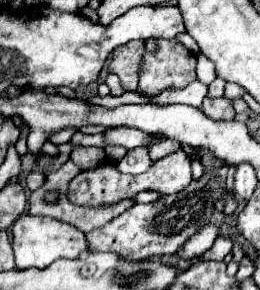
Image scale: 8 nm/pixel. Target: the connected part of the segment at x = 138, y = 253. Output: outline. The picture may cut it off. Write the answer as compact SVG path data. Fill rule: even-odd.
M214 166L204 172L198 180L192 180L188 188L182 192L160 196L150 204L134 204L130 210L116 216L102 228L88 232L88 246L92 252L118 252L124 258L132 260L148 260L164 254L174 254L184 242L192 238L202 226L210 224L210 216L214 212L214 202L224 198L224 182L226 182L228 166Z

